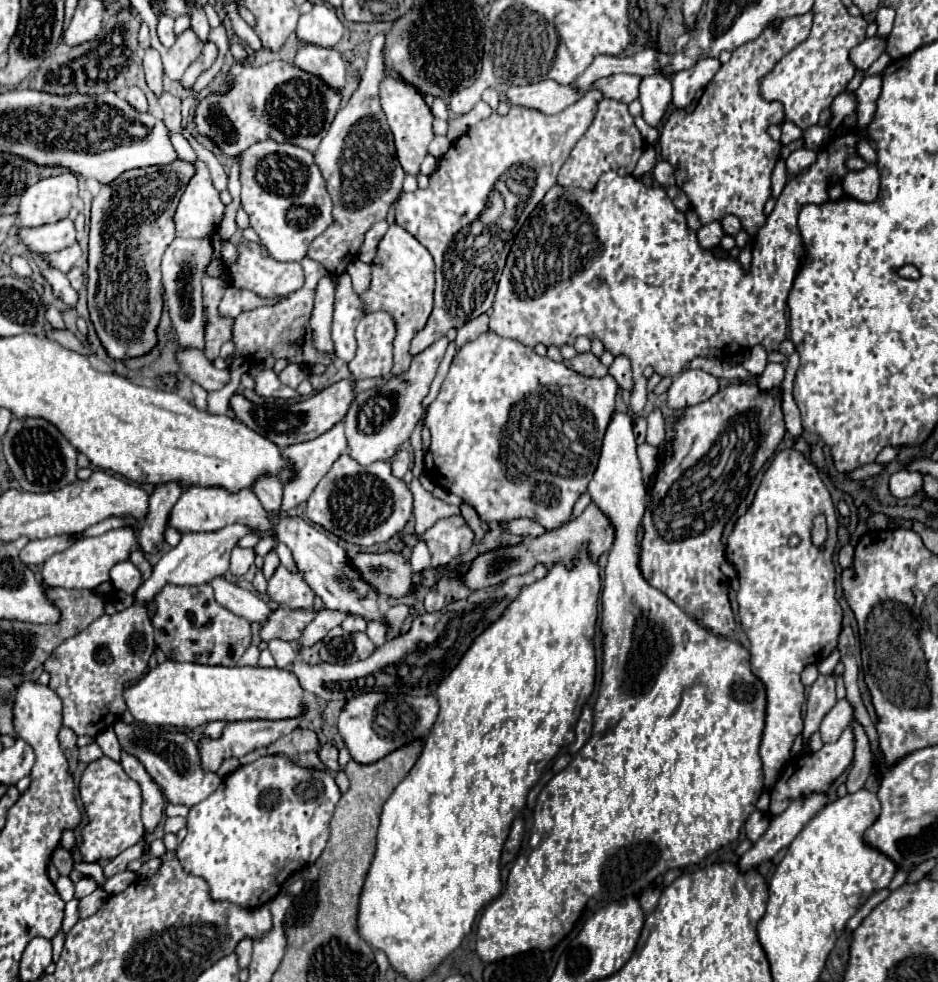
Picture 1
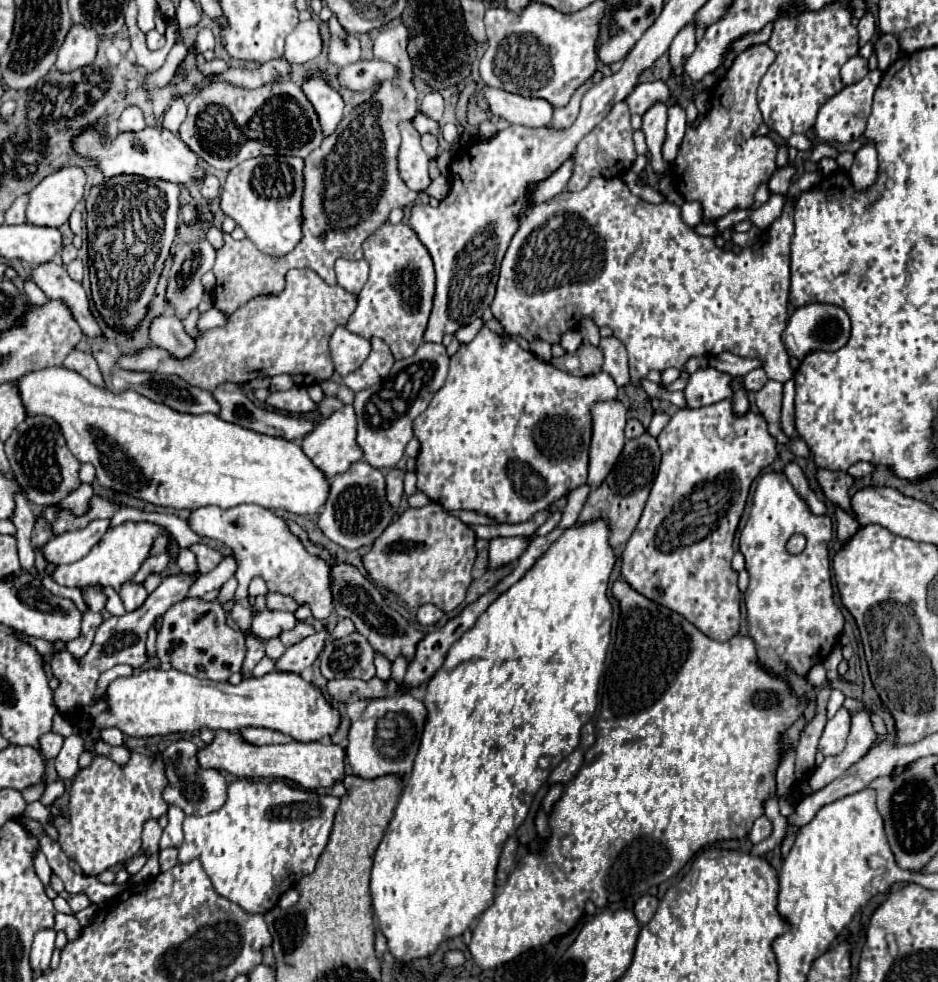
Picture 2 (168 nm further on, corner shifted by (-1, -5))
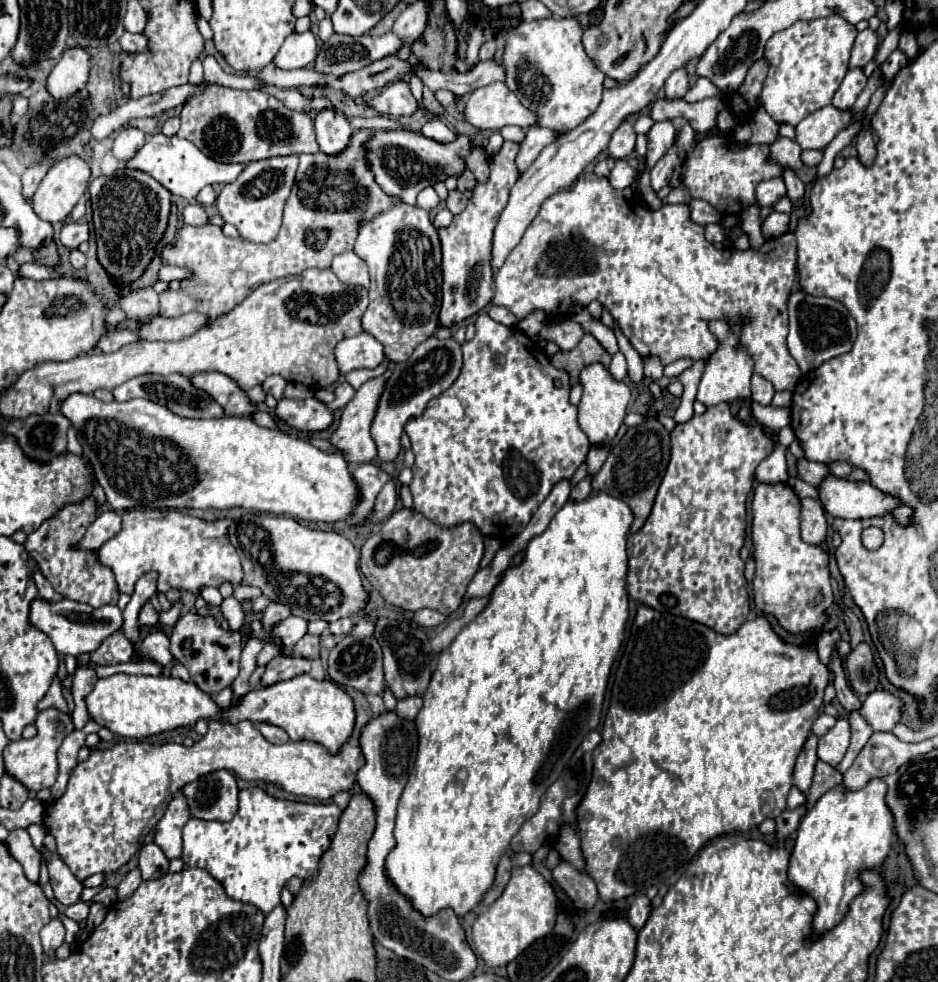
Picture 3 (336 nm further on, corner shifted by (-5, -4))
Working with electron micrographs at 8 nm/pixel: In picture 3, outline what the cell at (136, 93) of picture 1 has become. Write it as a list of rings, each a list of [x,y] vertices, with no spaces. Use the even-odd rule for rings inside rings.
[[[123,128],[117,136],[115,136],[115,142],[113,142],[113,156],[119,160],[119,162],[127,162],[127,158],[133,158],[143,142],[145,142],[145,134],[137,128]]]

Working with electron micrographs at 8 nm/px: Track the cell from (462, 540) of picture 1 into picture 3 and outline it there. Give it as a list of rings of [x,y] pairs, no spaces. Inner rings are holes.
[[[401,508],[393,512],[391,518],[387,518],[387,522],[383,522],[379,532],[367,538],[367,542],[361,548],[359,568],[365,574],[365,578],[371,582],[371,586],[379,590],[385,602],[409,612],[431,608],[449,616],[463,602],[467,586],[475,576],[475,572],[479,570],[481,558],[483,558],[483,534],[473,524],[465,522],[455,528],[443,528],[415,510]]]

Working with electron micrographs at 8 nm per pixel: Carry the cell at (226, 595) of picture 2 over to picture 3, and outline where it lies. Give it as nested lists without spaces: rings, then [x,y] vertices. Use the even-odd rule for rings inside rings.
[[[233,596],[231,598],[225,598],[223,604],[221,604],[221,612],[223,612],[225,620],[229,622],[229,630],[231,632],[239,632],[239,628],[243,624],[243,618],[245,618],[243,606],[239,604],[239,600],[235,600]]]

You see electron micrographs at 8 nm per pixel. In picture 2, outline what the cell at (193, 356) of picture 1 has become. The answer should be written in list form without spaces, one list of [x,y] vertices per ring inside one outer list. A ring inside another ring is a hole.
[[[175,315],[157,317],[151,323],[151,341],[163,347],[175,359],[187,359],[195,353],[195,339],[187,335],[183,323]]]

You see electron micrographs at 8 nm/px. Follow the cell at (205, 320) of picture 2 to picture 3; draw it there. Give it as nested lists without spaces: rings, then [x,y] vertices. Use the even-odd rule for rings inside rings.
[[[191,312],[179,318],[161,318],[157,316],[151,324],[143,326],[139,330],[139,340],[181,340],[197,332],[201,326],[205,326],[207,318],[203,314]]]

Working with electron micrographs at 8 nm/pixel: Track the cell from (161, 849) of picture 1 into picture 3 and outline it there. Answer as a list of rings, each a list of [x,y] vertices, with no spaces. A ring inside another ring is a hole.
[[[135,868],[135,870],[131,870],[131,872],[123,878],[123,882],[117,886],[117,898],[119,898],[119,900],[129,898],[129,896],[139,888],[139,884],[141,884],[141,872]]]

